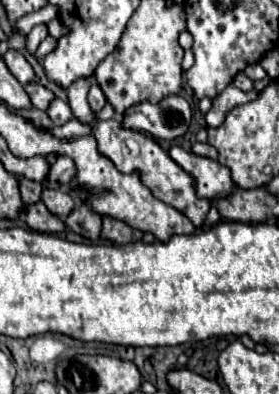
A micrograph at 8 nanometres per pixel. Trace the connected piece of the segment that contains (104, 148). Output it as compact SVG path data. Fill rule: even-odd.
M93 75L91 77L83 77L83 79L77 79L73 85L69 85L67 89L67 97L69 97L69 107L73 111L73 117L83 123L83 125L89 125L91 127L91 135L97 139L97 145L99 145L99 153L107 159L113 161L113 165L121 171L121 173L139 173L143 185L147 185L151 189L151 193L165 201L167 205L173 205L177 211L185 213L191 223L195 227L201 227L203 225L203 219L211 207L211 203L207 199L199 199L195 195L195 181L193 177L181 169L171 157L167 151L163 151L157 141L145 137L143 133L139 131L133 131L133 129L121 129L119 125L119 119L99 119L95 115L95 111L89 107L87 103L87 93L89 93L89 87L91 87L91 81L93 81Z

